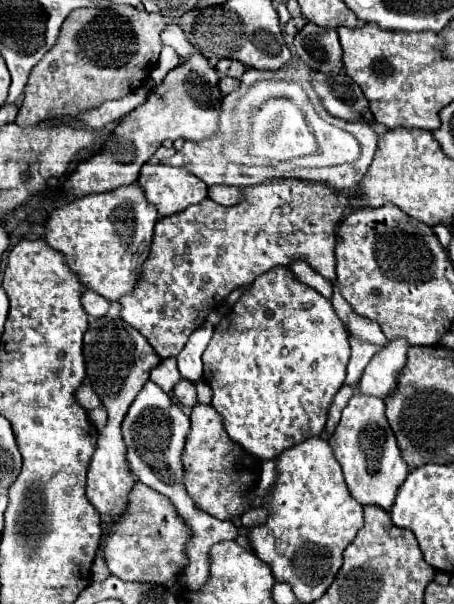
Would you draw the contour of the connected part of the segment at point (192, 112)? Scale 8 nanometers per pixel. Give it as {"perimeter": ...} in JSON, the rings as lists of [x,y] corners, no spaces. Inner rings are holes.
{"perimeter":[[[192,55],[188,61],[172,69],[160,87],[154,87],[148,101],[134,111],[130,111],[104,139],[104,147],[78,163],[76,171],[64,181],[66,197],[86,197],[92,193],[114,191],[122,185],[136,183],[140,169],[156,153],[164,139],[192,139],[200,141],[212,137],[218,127],[220,113],[220,89],[218,73],[210,63],[200,55]]]}

